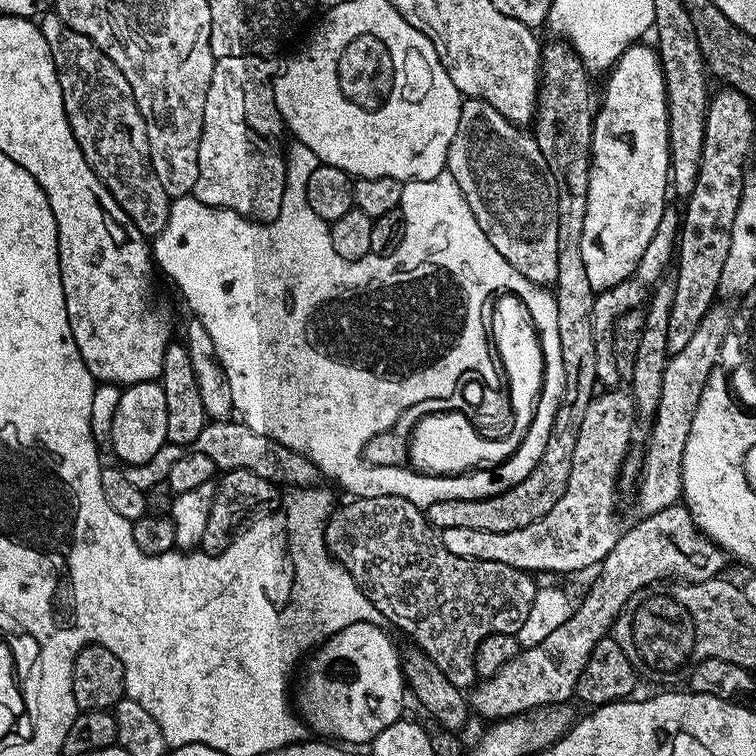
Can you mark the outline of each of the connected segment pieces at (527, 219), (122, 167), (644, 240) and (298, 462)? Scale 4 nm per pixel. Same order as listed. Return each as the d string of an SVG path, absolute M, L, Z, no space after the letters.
M465 99L460 105L454 142L450 142L446 172L458 182L478 226L482 226L482 234L490 238L490 246L494 246L522 278L537 286L555 285L558 278L558 186L554 174L550 174L550 166L546 166L546 158L542 158L535 135L521 125L510 123L494 106L481 100Z
M41 15L38 23L54 58L68 125L86 162L108 187L132 225L144 237L155 238L168 221L170 198L152 169L148 124L138 110L126 78L101 48L94 46L90 38L70 30L59 16Z
M637 42L622 53L607 73L608 85L604 88L604 97L599 97L598 111L592 121L592 166L590 168L590 186L586 194L586 223L582 225L582 262L586 266L586 275L590 278L590 286L597 292L605 292L608 288L618 286L623 280L631 280L636 275L636 267L650 246L650 238L654 238L654 230L658 230L658 222L662 222L662 214L666 210L664 204L670 197L670 165L668 162L668 95L664 85L664 68L660 65L660 57L655 47Z
M231 419L218 420L205 423L204 429L194 443L195 451L206 454L210 462L216 464L220 470L250 470L250 474L258 474L258 478L266 478L266 482L277 486L287 486L289 489L307 488L315 485L318 480L318 473L312 463L310 463L301 452L292 452L282 442L274 442L274 438L266 438L266 434L254 434L245 424L233 422Z

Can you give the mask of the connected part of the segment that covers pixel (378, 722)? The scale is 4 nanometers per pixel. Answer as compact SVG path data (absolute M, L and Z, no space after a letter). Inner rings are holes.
M376 622L351 624L340 632L333 633L323 642L317 643L311 649L312 657L304 664L304 681L300 684L299 715L305 725L312 728L324 738L331 738L345 745L367 745L384 727L390 726L395 720L401 719L400 703L406 696L404 670L401 653L396 653L392 640L380 629Z

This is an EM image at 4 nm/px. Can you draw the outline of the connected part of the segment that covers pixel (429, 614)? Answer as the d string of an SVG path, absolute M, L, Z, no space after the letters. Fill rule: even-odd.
M362 496L349 501L345 508L337 507L324 525L324 542L329 553L343 564L385 621L397 624L456 688L471 688L478 680L474 658L482 638L495 632L517 632L526 622L530 606L534 606L537 581L532 581L535 579L522 569L502 562L482 562L450 554L442 546L437 529L428 523L427 515L406 498Z

